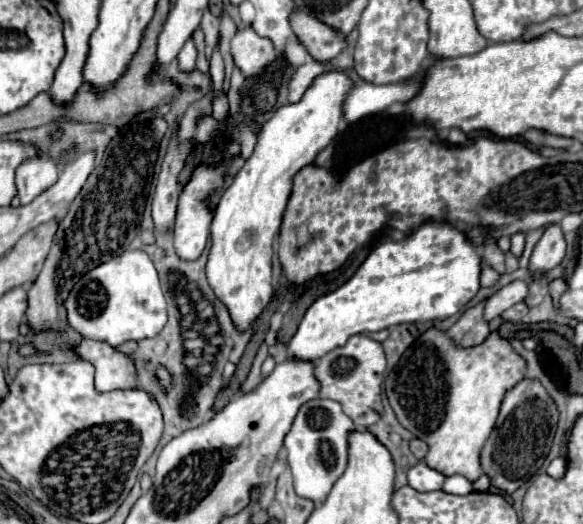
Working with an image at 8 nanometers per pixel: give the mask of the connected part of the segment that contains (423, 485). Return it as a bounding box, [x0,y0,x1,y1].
[408,461,444,493]

